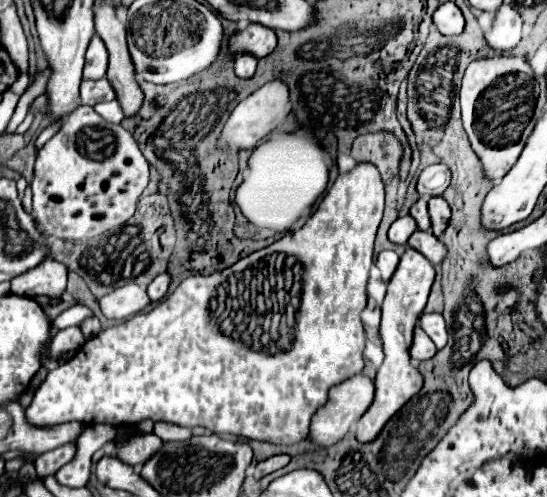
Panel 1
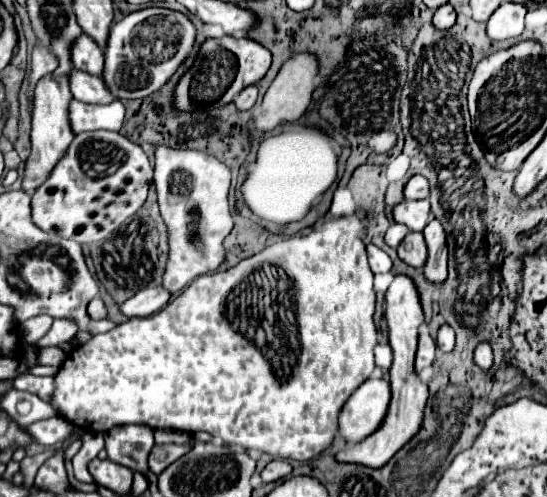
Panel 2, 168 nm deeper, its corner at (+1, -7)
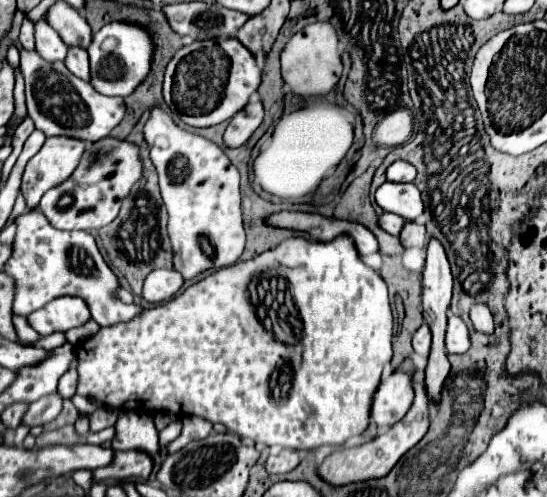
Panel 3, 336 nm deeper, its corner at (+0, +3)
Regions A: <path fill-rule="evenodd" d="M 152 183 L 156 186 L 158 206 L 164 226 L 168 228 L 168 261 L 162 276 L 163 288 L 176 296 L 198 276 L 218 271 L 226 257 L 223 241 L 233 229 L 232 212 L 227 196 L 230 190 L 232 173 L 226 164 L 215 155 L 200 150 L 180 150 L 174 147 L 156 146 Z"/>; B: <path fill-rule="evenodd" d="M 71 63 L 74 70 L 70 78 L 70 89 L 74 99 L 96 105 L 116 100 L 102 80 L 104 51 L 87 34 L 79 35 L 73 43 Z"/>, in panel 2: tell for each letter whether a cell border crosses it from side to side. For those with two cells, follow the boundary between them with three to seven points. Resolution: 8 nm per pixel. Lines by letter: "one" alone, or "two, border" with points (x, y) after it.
A: one
B: two, border (74, 69), (88, 73), (101, 77)

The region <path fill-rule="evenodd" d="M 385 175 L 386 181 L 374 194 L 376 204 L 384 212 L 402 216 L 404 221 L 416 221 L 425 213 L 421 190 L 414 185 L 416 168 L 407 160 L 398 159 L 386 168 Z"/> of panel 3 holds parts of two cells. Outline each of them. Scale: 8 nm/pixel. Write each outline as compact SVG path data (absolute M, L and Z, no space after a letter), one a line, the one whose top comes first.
M398 159L392 162L388 168L386 168L385 175L386 181L389 182L414 183L417 170L413 164L410 164L410 162L407 162L407 160Z
M384 181L378 186L374 200L384 212L398 214L404 221L416 221L425 213L421 190L412 182Z

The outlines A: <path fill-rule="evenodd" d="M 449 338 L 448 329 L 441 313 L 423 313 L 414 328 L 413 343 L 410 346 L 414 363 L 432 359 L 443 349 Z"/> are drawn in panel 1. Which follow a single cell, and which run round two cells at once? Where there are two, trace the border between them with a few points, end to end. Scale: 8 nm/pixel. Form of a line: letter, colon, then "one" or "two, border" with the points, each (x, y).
A: two, border (417, 325), (428, 337), (439, 349)

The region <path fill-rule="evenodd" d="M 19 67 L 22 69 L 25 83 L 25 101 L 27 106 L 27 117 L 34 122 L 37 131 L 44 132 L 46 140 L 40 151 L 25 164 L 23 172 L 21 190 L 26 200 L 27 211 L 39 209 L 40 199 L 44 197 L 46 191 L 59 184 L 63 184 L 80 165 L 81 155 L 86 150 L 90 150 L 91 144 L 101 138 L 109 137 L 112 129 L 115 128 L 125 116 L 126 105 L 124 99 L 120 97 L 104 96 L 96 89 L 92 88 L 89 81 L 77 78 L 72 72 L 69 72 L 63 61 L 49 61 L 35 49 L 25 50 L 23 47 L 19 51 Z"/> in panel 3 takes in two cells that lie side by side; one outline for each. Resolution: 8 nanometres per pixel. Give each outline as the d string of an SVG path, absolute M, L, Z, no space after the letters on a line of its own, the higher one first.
M23 47L19 51L19 67L22 69L22 76L24 76L26 85L27 117L34 122L35 129L44 132L46 137L66 136L67 138L83 140L91 145L95 141L101 140L101 138L109 137L111 130L125 116L126 105L124 99L104 96L96 92L89 81L77 78L76 75L69 72L63 61L46 60L40 56L37 50L25 50Z
M66 136L46 137L44 145L36 155L25 164L23 172L21 190L26 200L27 211L39 209L40 199L44 197L46 191L59 184L63 184L80 165L81 155L86 150L90 150L90 143L83 140L67 138Z

